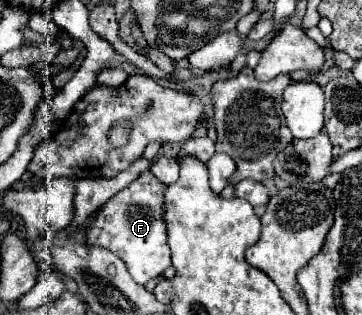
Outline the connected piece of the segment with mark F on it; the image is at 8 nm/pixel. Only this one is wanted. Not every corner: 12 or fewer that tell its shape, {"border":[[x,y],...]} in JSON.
{"border":[[144,170],[86,228],[146,286],[170,266],[164,190]]}

